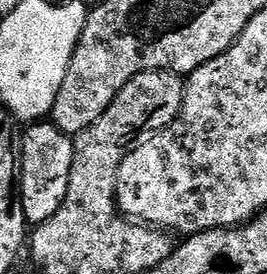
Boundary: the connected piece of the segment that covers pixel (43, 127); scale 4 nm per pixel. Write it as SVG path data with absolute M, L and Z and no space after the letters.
M40 120L28 125L27 130L21 134L21 157L19 159L19 172L17 175L17 189L19 203L23 205L23 214L32 227L40 226L65 200L65 192L69 192L69 172L73 172L73 152L75 140L72 135L61 132L54 124L47 120Z

